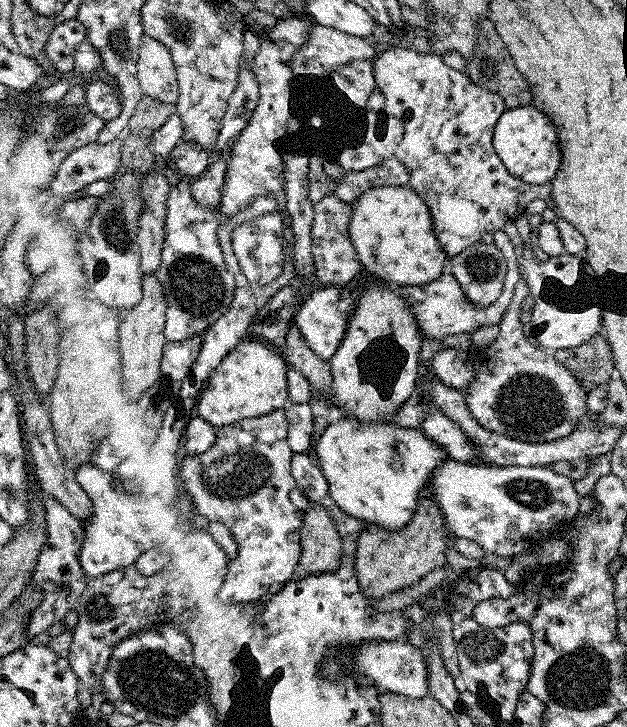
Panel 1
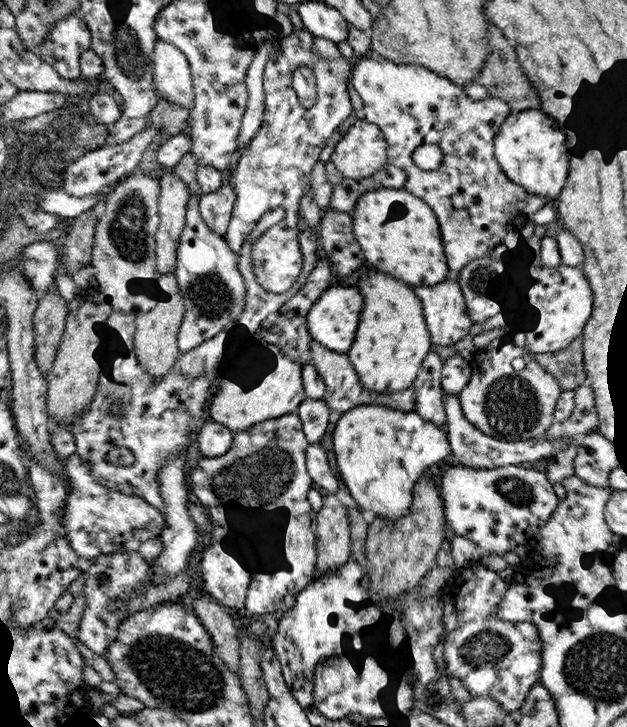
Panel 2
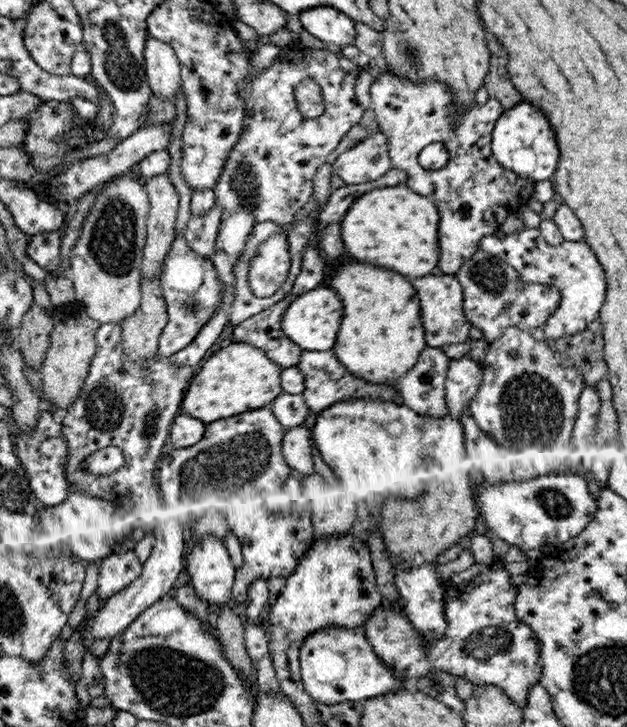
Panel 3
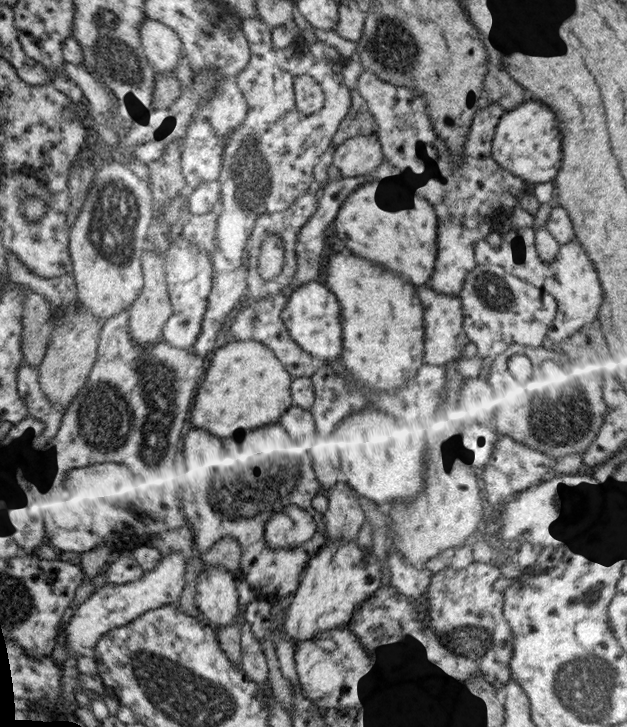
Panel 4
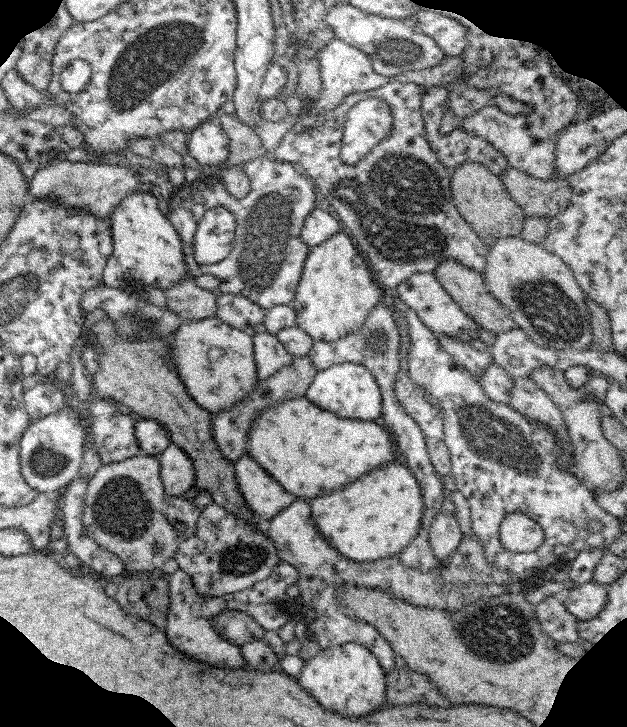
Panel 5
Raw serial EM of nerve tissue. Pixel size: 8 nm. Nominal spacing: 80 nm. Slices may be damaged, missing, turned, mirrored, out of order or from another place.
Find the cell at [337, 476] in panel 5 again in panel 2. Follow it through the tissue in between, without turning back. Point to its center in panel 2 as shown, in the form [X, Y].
[392, 343]

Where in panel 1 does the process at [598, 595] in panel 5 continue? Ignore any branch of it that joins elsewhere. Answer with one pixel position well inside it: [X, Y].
[335, 12]

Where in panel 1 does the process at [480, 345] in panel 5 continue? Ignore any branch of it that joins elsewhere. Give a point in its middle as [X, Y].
[208, 191]

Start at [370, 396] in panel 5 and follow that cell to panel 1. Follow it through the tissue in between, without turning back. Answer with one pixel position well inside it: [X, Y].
[324, 317]

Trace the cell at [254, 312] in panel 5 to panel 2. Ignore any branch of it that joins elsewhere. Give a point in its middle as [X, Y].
[317, 464]

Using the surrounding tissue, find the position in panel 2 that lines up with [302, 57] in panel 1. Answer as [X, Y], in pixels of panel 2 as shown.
[298, 69]

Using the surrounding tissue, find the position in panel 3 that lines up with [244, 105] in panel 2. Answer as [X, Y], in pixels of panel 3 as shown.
[235, 114]

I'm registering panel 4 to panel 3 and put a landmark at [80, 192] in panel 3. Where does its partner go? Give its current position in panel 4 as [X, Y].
[75, 181]

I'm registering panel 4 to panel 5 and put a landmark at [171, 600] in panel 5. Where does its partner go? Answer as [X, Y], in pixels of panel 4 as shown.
[574, 323]

